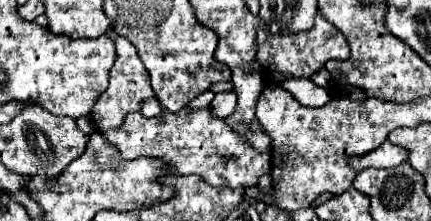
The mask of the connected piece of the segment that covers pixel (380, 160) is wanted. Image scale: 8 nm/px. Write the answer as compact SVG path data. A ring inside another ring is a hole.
M385 142L375 152L361 156L359 160L351 160L351 166L355 168L355 172L361 172L369 166L393 168L393 166L399 166L399 162L405 162L405 160L407 160L407 152L403 152L399 146L395 146L391 142Z

